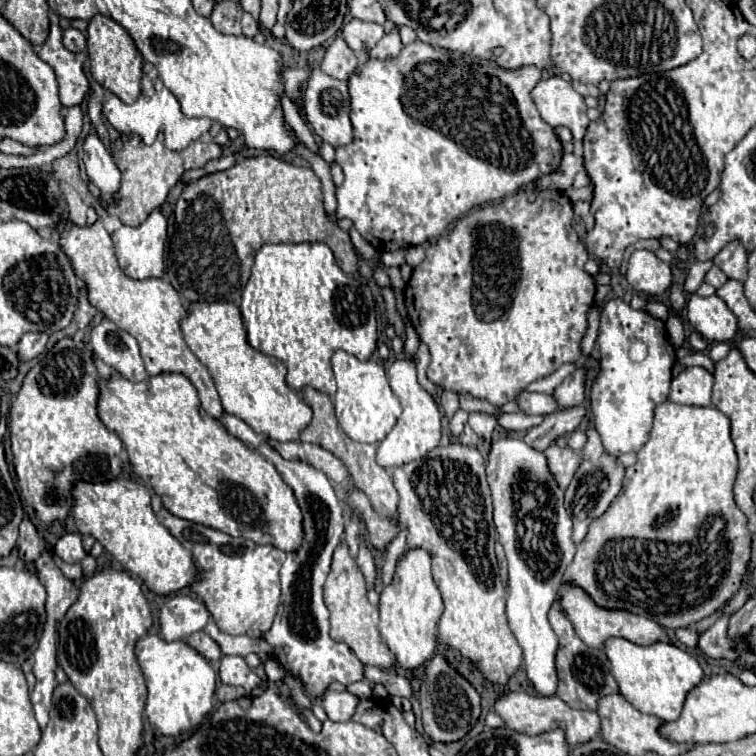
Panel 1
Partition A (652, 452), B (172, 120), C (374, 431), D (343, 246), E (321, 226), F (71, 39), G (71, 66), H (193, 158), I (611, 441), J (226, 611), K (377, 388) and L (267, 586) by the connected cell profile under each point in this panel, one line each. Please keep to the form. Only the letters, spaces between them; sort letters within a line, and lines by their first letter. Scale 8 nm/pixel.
A
B
C K
D E
F
G
H
I
J L

